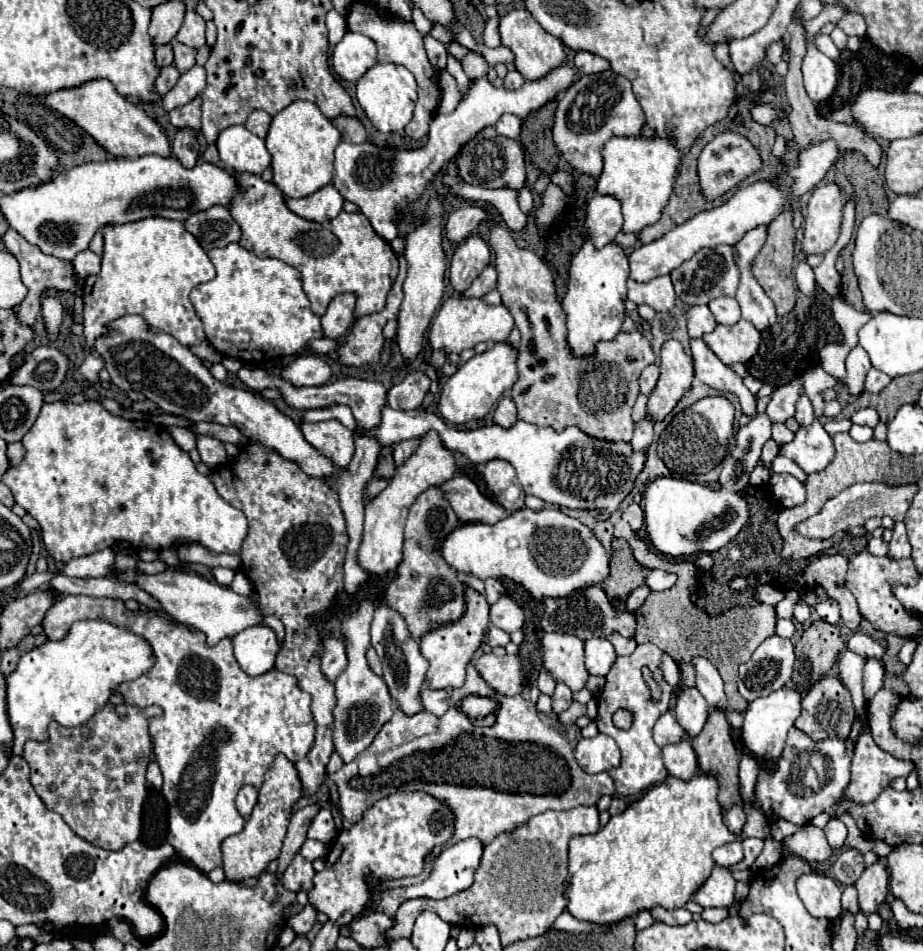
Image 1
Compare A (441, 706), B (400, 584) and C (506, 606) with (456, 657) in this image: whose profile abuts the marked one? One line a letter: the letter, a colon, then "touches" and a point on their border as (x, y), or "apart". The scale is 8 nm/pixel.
A: touches (436, 689)
B: touches (451, 621)
C: touches (489, 616)

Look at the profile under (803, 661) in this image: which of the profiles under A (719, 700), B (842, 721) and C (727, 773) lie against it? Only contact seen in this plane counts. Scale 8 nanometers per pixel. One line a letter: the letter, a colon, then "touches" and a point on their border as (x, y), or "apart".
A: apart
B: touches (814, 684)
C: apart

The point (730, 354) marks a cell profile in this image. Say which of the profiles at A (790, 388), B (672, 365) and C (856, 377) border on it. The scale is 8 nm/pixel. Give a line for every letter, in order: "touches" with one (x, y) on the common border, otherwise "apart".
A: apart
B: apart
C: apart

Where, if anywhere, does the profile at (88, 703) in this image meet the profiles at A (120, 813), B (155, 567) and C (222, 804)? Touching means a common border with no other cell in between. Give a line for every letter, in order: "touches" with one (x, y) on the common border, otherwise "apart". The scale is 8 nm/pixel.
A: touches (61, 726)
B: apart
C: touches (120, 627)

